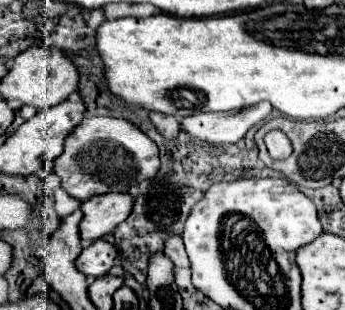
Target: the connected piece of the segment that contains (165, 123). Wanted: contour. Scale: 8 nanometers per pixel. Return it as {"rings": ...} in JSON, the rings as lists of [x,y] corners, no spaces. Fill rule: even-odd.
{"rings":[[[151,113],[151,121],[153,121],[155,129],[157,129],[165,139],[175,139],[175,137],[179,135],[179,123],[177,123],[175,117]]]}

